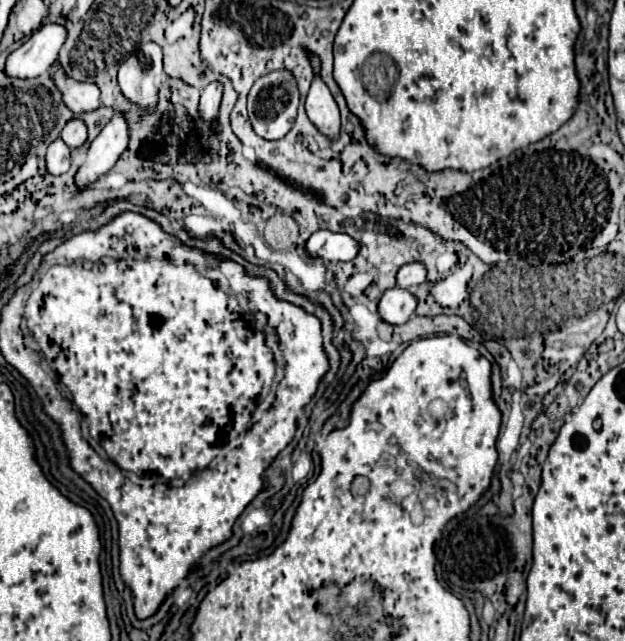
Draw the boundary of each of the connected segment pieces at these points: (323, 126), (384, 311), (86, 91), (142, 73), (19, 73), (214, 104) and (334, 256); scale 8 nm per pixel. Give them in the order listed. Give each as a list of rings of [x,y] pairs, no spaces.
[[[306,52],[314,70],[314,80],[306,96],[306,114],[316,124],[316,128],[328,138],[336,140],[340,132],[340,112],[338,104],[332,98],[328,86],[320,78],[320,58],[314,52]]]
[[[394,286],[384,292],[378,312],[382,320],[390,324],[404,324],[416,314],[416,306],[418,306],[418,298],[414,292],[410,292],[408,288]]]
[[[58,60],[52,64],[50,78],[56,84],[56,88],[60,90],[64,104],[72,112],[76,112],[76,114],[90,112],[90,110],[96,110],[100,106],[100,88],[96,84],[90,84],[90,82],[74,80],[72,76],[66,74],[64,66]]]
[[[156,42],[142,44],[118,70],[118,84],[124,96],[146,108],[156,106],[162,80],[162,48]]]
[[[44,24],[6,60],[6,74],[14,78],[36,78],[48,72],[66,42],[66,28],[62,24]]]
[[[212,82],[202,90],[200,96],[200,114],[204,120],[214,122],[218,108],[220,108],[220,100],[222,100],[222,92],[224,92],[224,84],[220,82]]]
[[[318,230],[306,242],[306,250],[312,256],[320,256],[330,262],[346,262],[346,260],[354,260],[358,256],[360,244],[350,234]]]

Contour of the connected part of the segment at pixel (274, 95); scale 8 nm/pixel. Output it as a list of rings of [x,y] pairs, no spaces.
[[[286,68],[272,70],[272,72],[260,76],[248,94],[248,116],[250,116],[250,122],[256,130],[256,134],[260,134],[262,138],[268,138],[268,140],[284,138],[288,134],[288,130],[294,126],[298,102],[300,102],[298,82],[290,70],[286,70]]]

